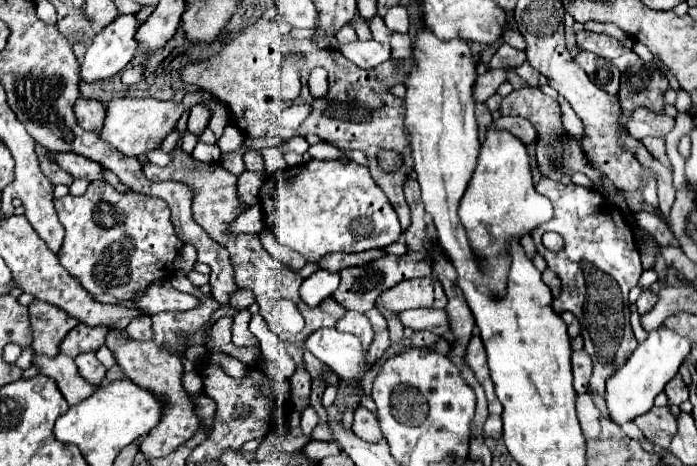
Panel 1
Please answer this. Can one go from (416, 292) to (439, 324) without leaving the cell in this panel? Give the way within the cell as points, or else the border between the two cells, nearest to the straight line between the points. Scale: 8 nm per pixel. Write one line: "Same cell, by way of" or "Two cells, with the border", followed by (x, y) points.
Two cells, with the border (398, 313), (401, 313), (402, 311), (407, 311), (408, 309), (415, 308), (434, 308), (445, 310)

